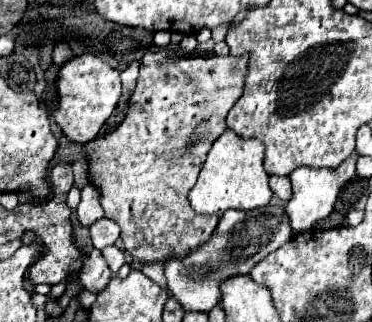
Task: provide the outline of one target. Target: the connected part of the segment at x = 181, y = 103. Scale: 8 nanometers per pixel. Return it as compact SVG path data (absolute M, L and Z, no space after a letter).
M175 50L147 52L141 58L137 88L131 94L125 120L115 130L99 134L85 144L89 182L99 190L105 218L111 218L121 226L125 250L133 256L131 268L141 270L145 264L165 262L165 258L173 252L175 256L183 256L187 248L205 244L213 234L219 216L197 216L197 212L187 204L187 192L195 186L213 142L227 130L225 118L233 104L241 98L245 72L245 58L203 58L195 54L179 54Z

